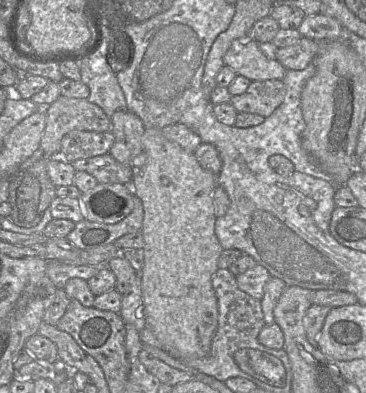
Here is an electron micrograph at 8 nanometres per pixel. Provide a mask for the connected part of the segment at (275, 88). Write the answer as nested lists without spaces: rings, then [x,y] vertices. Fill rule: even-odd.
[[[282,80],[252,81],[243,94],[232,96],[230,103],[238,113],[252,113],[267,118],[282,104],[285,92]]]

